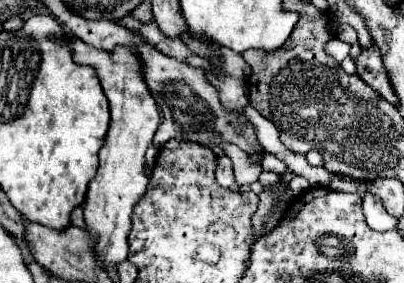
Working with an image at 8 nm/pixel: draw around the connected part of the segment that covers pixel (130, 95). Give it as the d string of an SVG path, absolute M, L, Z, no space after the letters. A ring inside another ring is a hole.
M67 34L67 40L71 42L73 60L77 64L87 64L95 68L111 108L109 134L105 146L99 152L97 174L87 190L85 222L87 222L87 230L97 236L95 250L99 260L103 264L119 264L127 260L129 254L127 236L131 230L133 206L147 190L145 150L149 148L155 130L159 126L159 112L147 84L143 82L141 62L133 50L129 48L117 48L113 52L97 50L93 46L87 46L73 34Z

